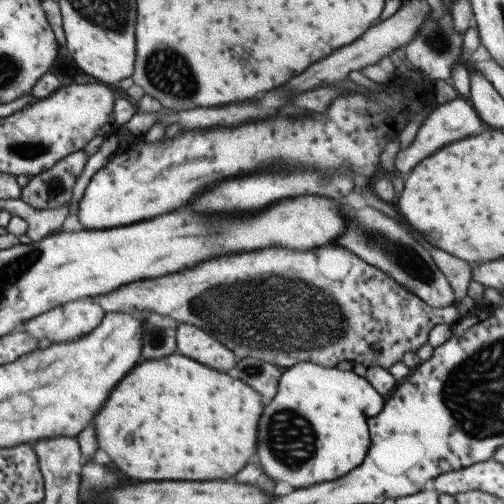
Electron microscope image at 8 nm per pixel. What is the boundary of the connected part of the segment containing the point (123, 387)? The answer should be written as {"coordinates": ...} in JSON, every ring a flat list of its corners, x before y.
{"coordinates":[[171,354,163,360,147,360,147,362,135,364,133,370,109,394,105,408,99,410,99,414,95,416,93,422,95,422,95,430,97,430,97,438,99,438,99,448,109,456,111,464,131,480,143,480,143,482,145,480,227,480,227,478,235,476,241,470,241,466,245,466,247,458,251,458,255,452,257,420,261,414,261,408,263,408,263,404,261,404,259,394,255,394,253,388,247,388,247,384,243,384,241,380,233,380,223,372,215,372,199,362,183,358,181,354]]}

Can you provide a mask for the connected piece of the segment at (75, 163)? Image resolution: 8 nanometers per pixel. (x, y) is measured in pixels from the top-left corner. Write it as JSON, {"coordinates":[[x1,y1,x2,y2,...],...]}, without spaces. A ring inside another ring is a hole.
{"coordinates":[[78,150,52,164,50,169,41,171,34,177,28,177,28,183,20,188,20,199,35,209,59,208,67,204,71,198,73,183,77,180,77,176,81,174,88,158,84,151]]}

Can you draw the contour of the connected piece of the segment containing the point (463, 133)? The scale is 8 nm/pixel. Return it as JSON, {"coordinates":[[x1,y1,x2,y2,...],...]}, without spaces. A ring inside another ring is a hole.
{"coordinates":[[457,95,453,100,442,105,435,105,435,108,422,120,418,126,413,141,409,144,409,148,401,150,395,156,394,166,396,172,409,172,415,164,421,162,423,158,427,158,429,154,433,154,435,150,468,136,475,136,485,129,484,122,478,117,475,109,471,106,470,101]]}

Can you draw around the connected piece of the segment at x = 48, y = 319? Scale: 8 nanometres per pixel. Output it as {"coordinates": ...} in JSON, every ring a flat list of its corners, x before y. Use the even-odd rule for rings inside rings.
{"coordinates":[[77,299,54,306,23,324,25,332,33,338,45,338,49,342,71,342,89,334,105,312,91,300]]}

